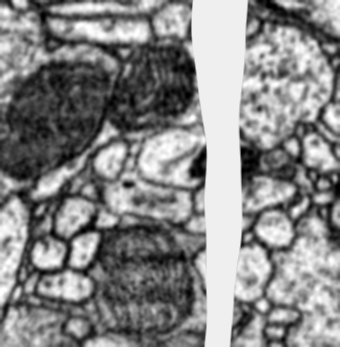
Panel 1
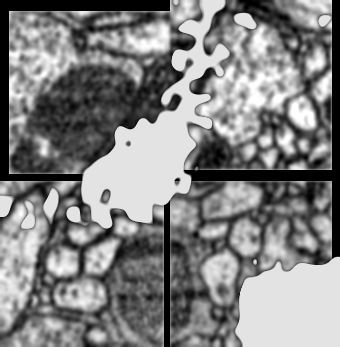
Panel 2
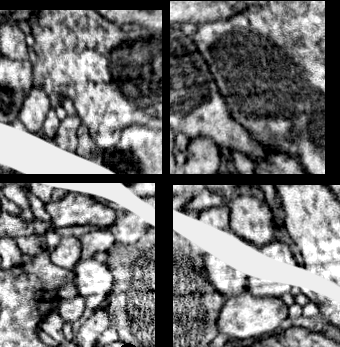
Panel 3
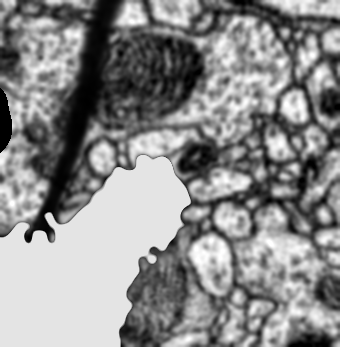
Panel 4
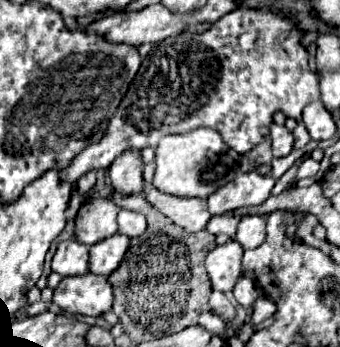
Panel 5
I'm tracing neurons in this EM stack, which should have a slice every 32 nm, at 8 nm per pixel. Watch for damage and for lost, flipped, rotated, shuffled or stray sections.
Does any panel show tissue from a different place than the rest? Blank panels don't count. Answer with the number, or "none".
none

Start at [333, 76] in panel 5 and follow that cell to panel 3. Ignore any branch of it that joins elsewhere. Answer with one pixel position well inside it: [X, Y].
[6, 87]

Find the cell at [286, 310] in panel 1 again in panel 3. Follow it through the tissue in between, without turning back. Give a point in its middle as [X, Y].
[52, 325]

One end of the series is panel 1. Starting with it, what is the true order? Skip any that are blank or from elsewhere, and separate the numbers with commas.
1, 4, 2, 5, 3

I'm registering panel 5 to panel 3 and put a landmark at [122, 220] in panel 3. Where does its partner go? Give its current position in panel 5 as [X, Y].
[200, 208]

